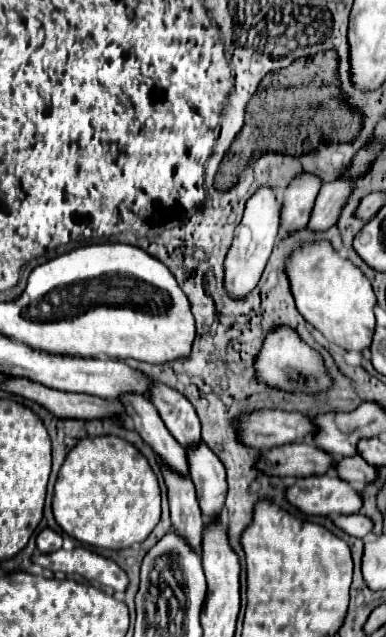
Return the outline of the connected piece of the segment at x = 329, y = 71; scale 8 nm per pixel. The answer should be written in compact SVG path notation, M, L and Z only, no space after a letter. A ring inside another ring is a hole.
M329 49L319 51L313 57L301 57L293 61L289 67L279 69L275 75L273 73L265 75L255 95L247 103L245 125L237 133L235 141L231 143L223 159L223 165L219 167L219 173L215 175L215 189L229 191L235 185L241 169L257 161L265 153L301 157L305 141L307 141L305 153L319 147L321 141L325 145L353 143L361 131L363 119L355 115L355 109L349 103L345 103L337 69L339 69L337 51ZM311 133L319 133L319 141L315 141L315 135Z

